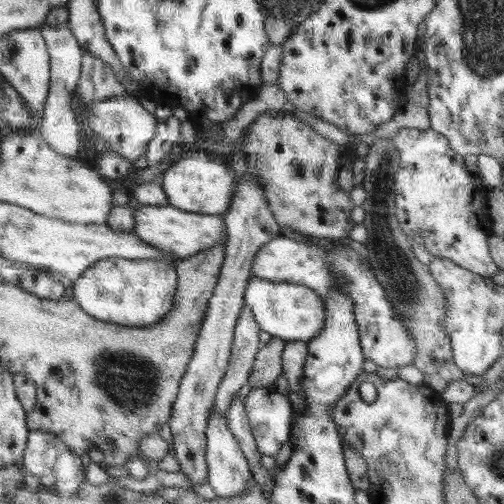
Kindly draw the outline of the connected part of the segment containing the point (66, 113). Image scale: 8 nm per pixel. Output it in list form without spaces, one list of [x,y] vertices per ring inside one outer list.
[[[44,22],[38,28],[44,36],[51,57],[49,96],[45,102],[45,109],[41,116],[38,132],[45,139],[46,143],[53,147],[55,151],[58,151],[58,154],[74,157],[80,155],[82,150],[82,144],[79,142],[82,128],[75,119],[75,114],[71,107],[71,98],[76,92],[82,70],[83,50],[78,44],[76,37],[71,33],[67,22],[61,25],[48,25]]]

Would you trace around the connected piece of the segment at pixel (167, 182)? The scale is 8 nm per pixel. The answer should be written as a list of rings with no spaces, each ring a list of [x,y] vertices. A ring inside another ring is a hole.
[[[208,156],[181,158],[166,169],[158,181],[166,193],[168,205],[198,214],[224,214],[231,204],[235,185],[233,172],[220,160],[210,160]]]

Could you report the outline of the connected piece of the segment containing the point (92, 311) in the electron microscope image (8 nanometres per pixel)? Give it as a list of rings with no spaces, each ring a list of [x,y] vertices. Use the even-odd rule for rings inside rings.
[[[112,257],[90,265],[78,280],[72,282],[73,299],[93,318],[127,327],[149,327],[160,322],[170,312],[177,284],[177,270],[168,261]]]

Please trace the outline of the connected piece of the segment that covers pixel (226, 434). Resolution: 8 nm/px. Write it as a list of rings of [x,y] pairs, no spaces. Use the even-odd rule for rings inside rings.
[[[214,408],[208,417],[208,423],[205,430],[207,436],[207,447],[205,450],[205,459],[208,467],[207,484],[214,489],[214,493],[220,498],[232,498],[244,493],[251,484],[251,472],[247,463],[245,454],[240,450],[240,445],[234,438],[234,435],[227,427],[226,416],[218,415]]]

